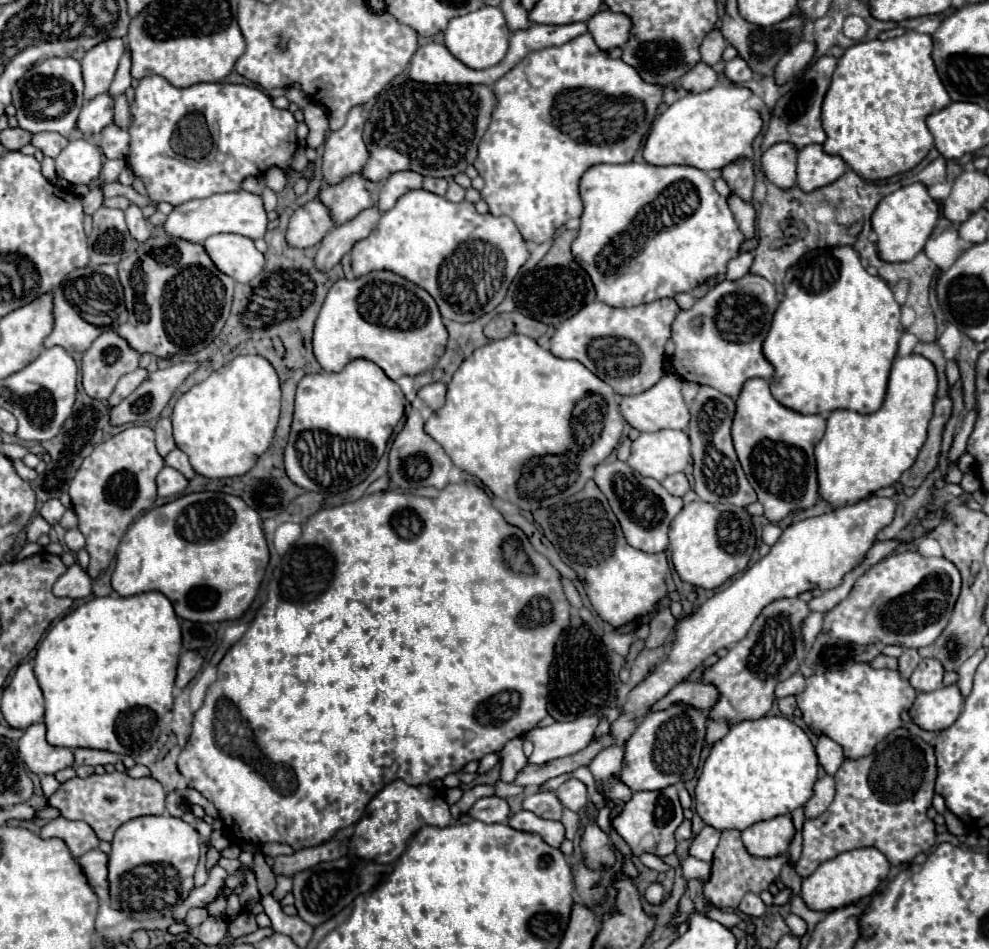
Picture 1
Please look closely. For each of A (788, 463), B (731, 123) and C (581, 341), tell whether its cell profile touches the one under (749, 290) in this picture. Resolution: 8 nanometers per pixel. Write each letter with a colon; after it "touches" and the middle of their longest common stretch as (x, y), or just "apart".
A: touches (747, 380)
B: apart
C: touches (672, 322)

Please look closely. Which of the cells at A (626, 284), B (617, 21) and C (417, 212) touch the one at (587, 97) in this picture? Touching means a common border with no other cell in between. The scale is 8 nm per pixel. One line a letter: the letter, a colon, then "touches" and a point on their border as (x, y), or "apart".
A: touches (603, 163)
B: touches (596, 42)
C: touches (513, 222)

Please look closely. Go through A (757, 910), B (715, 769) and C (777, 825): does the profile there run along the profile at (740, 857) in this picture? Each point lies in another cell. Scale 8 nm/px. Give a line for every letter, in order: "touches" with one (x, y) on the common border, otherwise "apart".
A: touches (743, 896)
B: touches (731, 829)
C: touches (757, 856)

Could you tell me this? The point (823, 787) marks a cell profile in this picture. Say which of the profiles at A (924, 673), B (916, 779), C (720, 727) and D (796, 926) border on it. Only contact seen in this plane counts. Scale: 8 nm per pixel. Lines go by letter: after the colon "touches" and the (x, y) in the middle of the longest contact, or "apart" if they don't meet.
A: apart
B: touches (830, 802)
C: apart
D: apart

